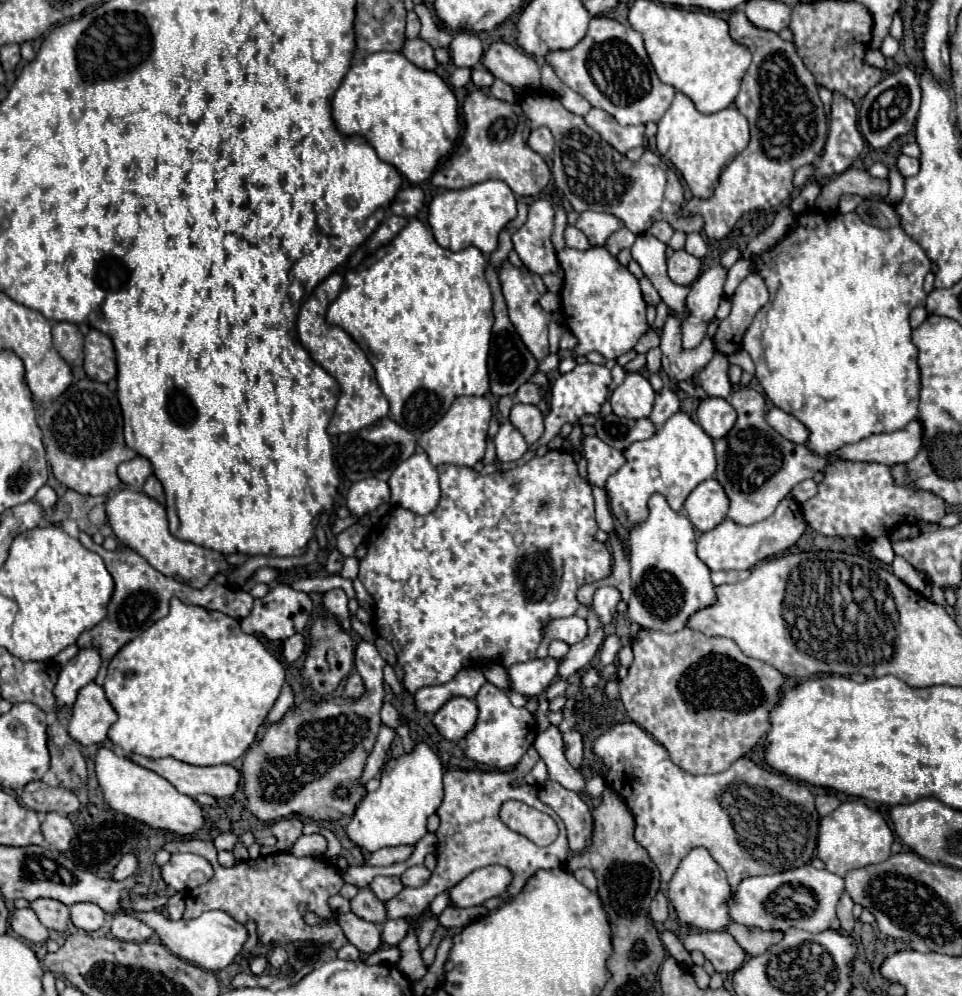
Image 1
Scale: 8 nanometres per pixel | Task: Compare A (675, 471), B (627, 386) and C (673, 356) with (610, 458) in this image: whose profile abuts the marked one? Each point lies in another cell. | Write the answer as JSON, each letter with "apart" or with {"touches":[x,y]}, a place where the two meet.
{"A":{"touches":[617,469]},"B":"apart","C":"apart"}

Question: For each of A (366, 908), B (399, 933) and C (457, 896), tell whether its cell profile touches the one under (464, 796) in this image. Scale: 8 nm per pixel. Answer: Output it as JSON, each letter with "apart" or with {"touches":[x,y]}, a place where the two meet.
{"A":{"touches":[386,910]},"B":{"touches":[398,918]},"C":{"touches":[487,866]}}

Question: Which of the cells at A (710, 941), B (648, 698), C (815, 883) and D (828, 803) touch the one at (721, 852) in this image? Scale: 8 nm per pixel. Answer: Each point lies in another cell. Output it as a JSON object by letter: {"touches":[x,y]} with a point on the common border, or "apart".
{"A":"apart","B":{"touches":[677,764]},"C":{"touches":[769,874]},"D":{"touches":[815,808]}}

